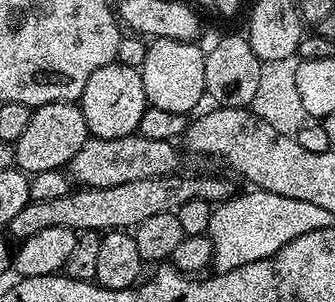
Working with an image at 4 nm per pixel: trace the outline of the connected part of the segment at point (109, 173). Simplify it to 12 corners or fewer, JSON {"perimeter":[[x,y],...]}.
{"perimeter":[[89,138],[67,171],[86,188],[179,169],[171,140]]}

